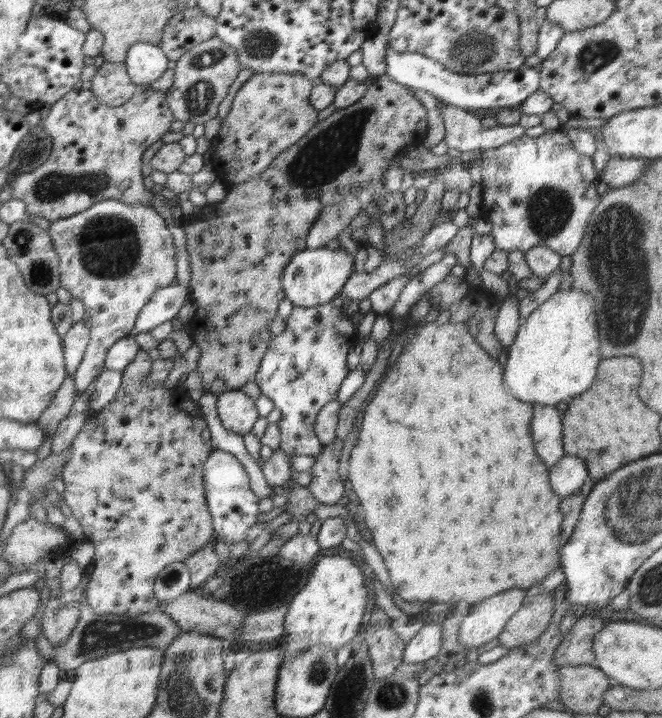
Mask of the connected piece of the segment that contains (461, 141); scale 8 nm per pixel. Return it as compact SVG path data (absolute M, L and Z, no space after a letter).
M438 100L438 110L445 126L448 148L458 148L461 152L498 148L523 135L526 128L518 125L496 125L487 129L482 126L481 114L458 108Z

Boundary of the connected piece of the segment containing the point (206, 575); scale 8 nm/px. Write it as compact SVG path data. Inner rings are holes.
M214 538L206 546L200 548L198 552L183 560L183 563L188 566L190 571L192 590L200 589L207 580L215 576L222 563L214 550Z

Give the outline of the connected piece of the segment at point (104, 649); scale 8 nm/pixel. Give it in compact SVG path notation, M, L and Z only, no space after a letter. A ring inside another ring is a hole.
M82 598L79 619L76 628L66 642L54 646L52 659L62 672L76 670L81 664L108 656L114 652L141 646L162 647L168 650L169 644L180 634L181 628L162 611L139 615L96 614L94 609Z

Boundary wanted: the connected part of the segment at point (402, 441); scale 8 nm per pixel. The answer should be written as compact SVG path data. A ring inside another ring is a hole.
M411 321L409 325L404 325L402 338L404 350L398 348L384 377L378 382L378 386L362 410L360 432L348 460L347 483L348 492L357 502L360 500L364 508L365 524L368 524L372 532L372 540L376 542L376 548L388 566L391 584L394 584L396 594L408 602L429 601L456 605L460 600L464 600L473 606L474 602L480 602L510 588L526 590L530 586L541 584L546 574L550 574L554 568L561 568L558 550L565 542L560 540L563 516L558 504L562 500L550 490L548 468L536 456L534 442L530 436L533 404L520 402L506 392L505 384L502 384L502 366L476 343L464 323L440 324L435 321L419 325Z

